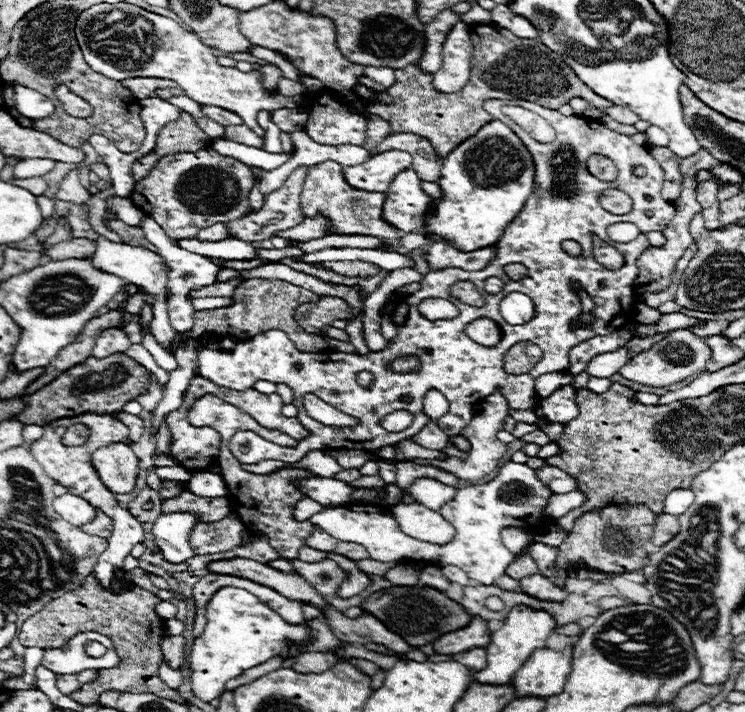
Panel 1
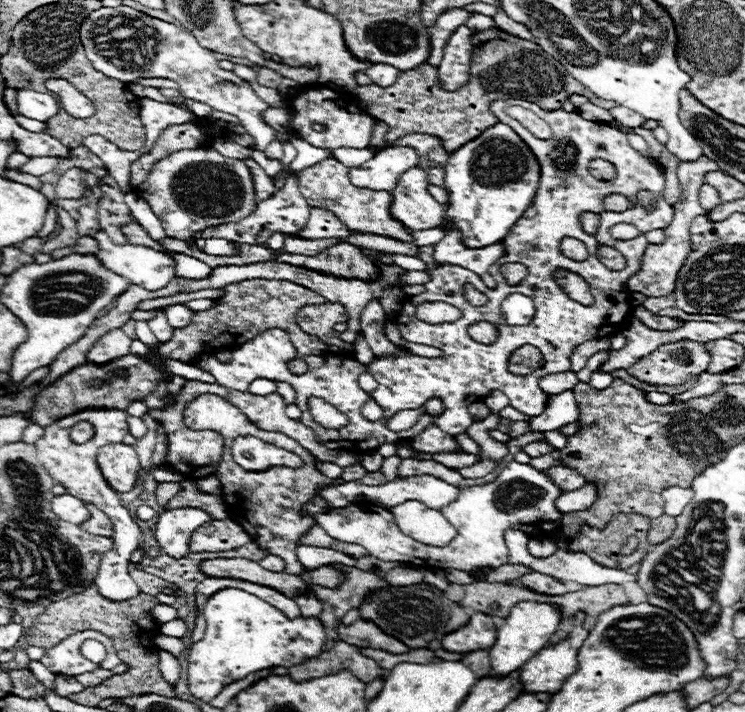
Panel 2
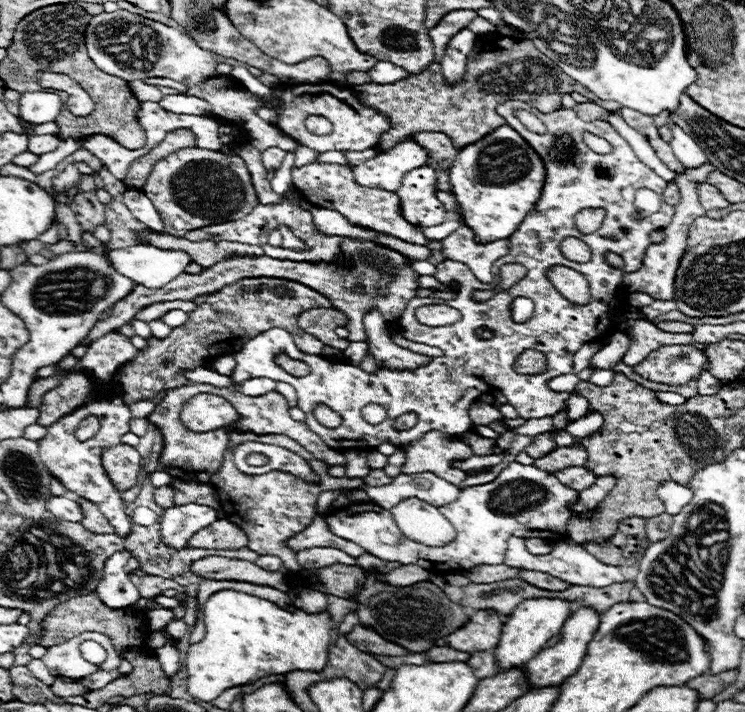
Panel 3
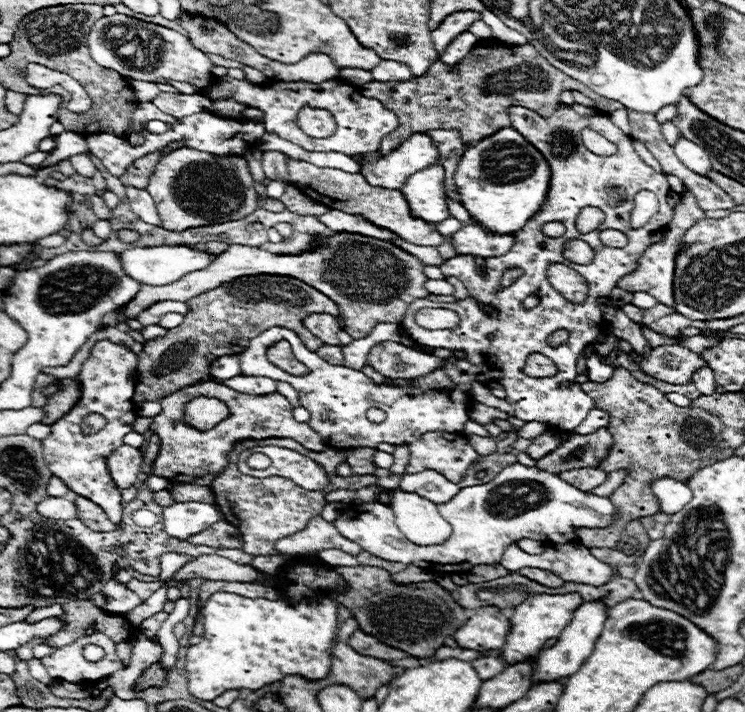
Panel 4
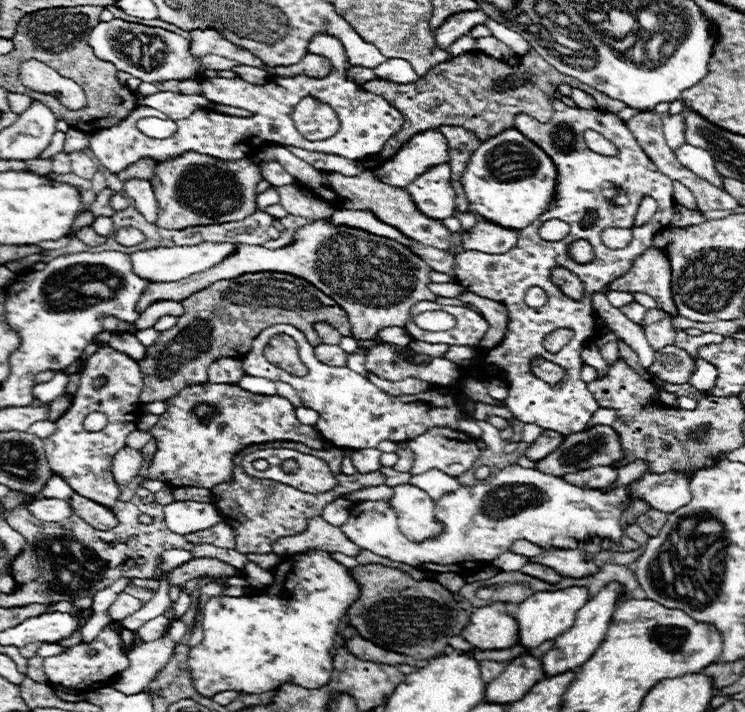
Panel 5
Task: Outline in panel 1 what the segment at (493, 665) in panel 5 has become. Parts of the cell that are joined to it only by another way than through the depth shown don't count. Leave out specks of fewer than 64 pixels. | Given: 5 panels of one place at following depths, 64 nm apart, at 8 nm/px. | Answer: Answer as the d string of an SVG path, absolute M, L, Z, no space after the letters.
M474 648L474 650L468 650L468 652L462 652L458 656L454 656L454 660L458 660L460 664L468 666L470 670L478 672L482 668L486 668L486 650L484 648Z

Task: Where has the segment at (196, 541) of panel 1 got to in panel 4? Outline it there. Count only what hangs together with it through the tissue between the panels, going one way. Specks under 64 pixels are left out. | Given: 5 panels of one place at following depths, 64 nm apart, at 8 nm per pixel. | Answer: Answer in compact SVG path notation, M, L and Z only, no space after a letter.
M220 520L218 524L212 524L210 528L190 536L192 544L198 544L198 546L212 546L212 548L242 548L242 542L238 540L238 534L236 534L236 528L226 524L224 520Z

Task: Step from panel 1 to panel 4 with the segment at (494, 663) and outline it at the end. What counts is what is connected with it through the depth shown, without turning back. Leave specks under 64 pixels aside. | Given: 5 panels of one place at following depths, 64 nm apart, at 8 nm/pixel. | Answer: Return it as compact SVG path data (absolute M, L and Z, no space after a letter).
M568 592L568 594L534 594L526 598L518 606L503 609L501 612L512 624L510 636L506 636L506 646L500 650L506 662L522 662L534 656L536 652L542 650L544 642L550 638L558 638L560 632L572 622L572 616L578 606L582 606L584 600L578 592Z

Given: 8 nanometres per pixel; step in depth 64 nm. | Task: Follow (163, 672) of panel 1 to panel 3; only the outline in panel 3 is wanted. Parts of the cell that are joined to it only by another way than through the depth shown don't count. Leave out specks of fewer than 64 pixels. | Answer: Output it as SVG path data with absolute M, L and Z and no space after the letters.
M166 626L160 630L160 634L166 638L166 644L156 650L156 658L158 658L158 662L162 664L164 672L166 672L168 676L174 676L174 674L178 672L178 668L180 668L180 652L178 652L178 648L174 646L174 638L166 632Z

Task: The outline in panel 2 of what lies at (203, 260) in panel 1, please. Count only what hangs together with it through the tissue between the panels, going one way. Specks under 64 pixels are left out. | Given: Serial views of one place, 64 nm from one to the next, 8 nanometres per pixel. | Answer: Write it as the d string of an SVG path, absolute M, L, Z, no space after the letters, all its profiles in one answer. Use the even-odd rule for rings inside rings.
M128 192L128 194L124 196L124 202L126 202L126 206L130 208L130 212L132 212L132 216L136 218L136 222L138 222L154 240L166 238L164 228L162 228L158 216L150 210L150 206L146 204L146 200L138 198L136 192ZM172 252L172 254L178 260L178 276L182 276L182 278L206 278L212 272L210 266L206 266L204 262L196 260L196 258L190 258L190 256L178 254L178 252ZM174 304L174 306L168 306L166 308L166 320L172 328L182 328L186 324L190 324L192 320L192 310L184 308L182 304Z

